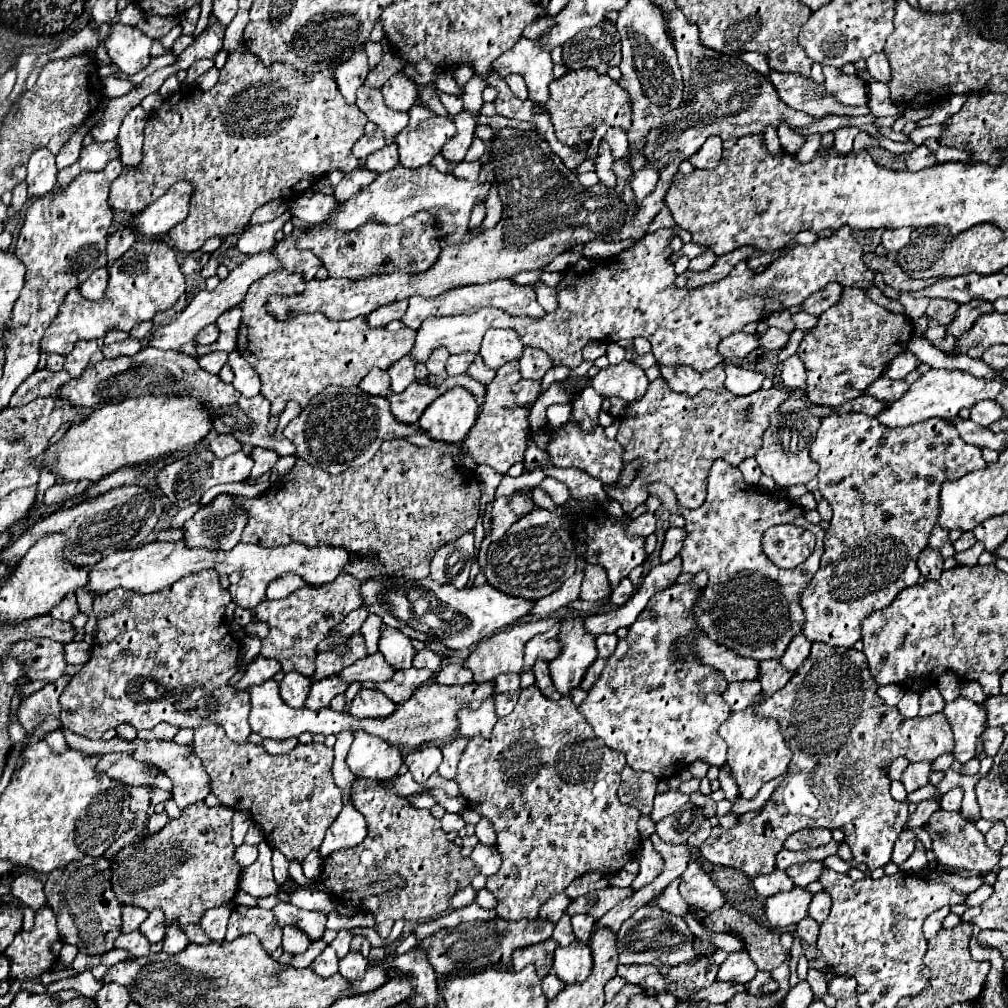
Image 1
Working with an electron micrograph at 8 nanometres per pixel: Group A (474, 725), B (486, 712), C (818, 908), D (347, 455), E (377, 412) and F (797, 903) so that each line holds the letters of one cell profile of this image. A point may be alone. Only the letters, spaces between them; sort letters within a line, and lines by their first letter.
A B
C
D E
F

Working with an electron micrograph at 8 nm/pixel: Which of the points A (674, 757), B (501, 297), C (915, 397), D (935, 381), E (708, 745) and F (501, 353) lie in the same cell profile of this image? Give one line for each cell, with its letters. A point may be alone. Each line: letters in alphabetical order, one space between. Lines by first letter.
A E
B
C D
F

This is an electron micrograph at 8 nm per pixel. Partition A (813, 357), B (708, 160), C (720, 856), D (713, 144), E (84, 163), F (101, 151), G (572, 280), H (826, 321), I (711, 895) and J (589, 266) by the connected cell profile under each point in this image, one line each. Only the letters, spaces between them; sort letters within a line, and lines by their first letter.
A H
B D
C
E F
G J
I

